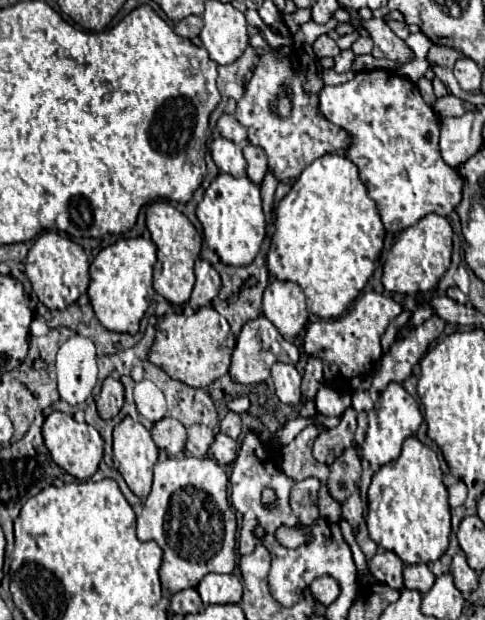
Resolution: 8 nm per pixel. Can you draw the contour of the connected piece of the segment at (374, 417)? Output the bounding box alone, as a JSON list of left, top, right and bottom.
[361,382,423,472]

